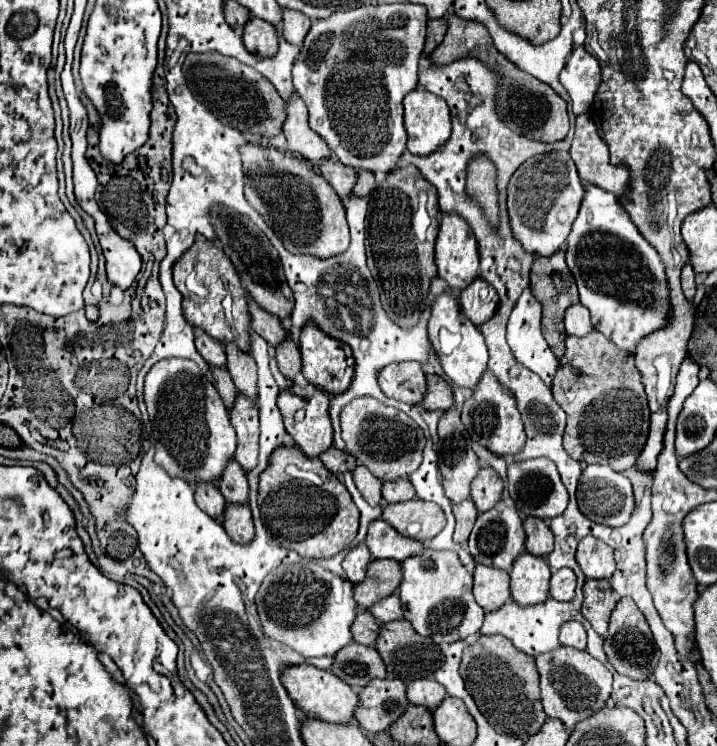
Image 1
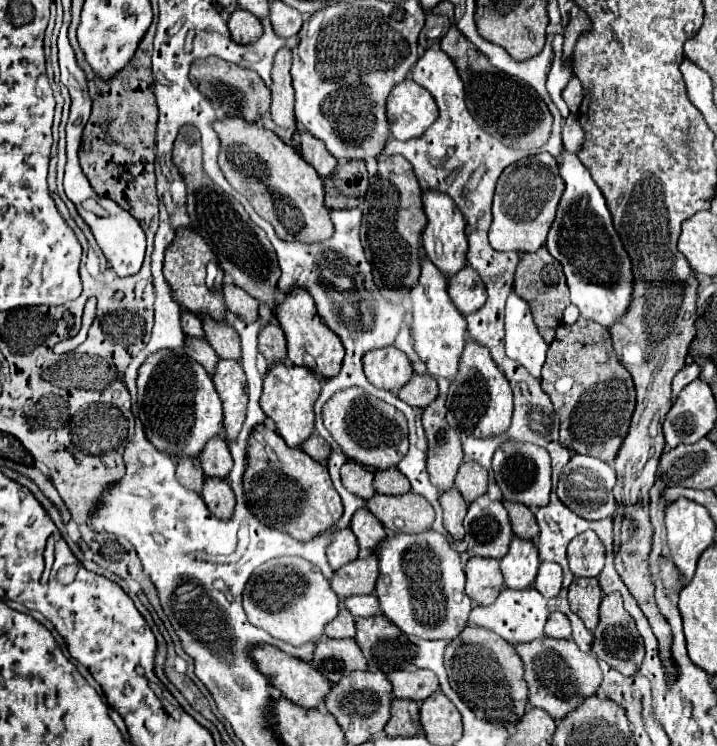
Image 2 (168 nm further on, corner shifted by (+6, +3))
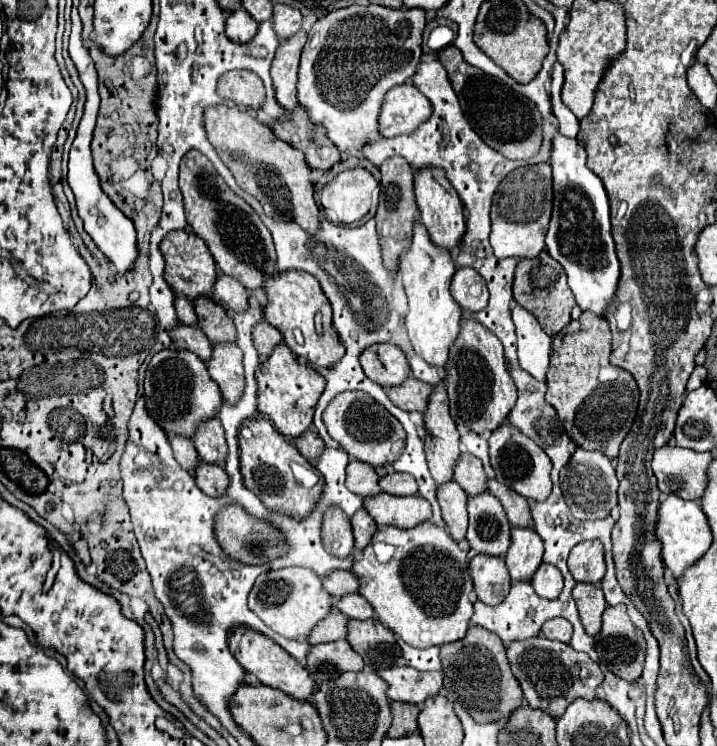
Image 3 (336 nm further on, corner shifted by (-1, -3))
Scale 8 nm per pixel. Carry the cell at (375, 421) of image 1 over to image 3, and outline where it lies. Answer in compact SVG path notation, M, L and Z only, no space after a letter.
M356 390L338 394L338 398L332 398L328 408L324 410L322 420L332 440L336 440L350 458L356 458L360 462L372 466L386 466L392 464L404 450L406 434L402 424L382 404L374 402L374 398L370 398L366 392Z

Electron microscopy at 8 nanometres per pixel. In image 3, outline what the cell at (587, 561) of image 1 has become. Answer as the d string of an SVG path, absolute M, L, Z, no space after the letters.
M598 540L576 544L568 556L568 570L576 582L598 584L606 572L602 544Z

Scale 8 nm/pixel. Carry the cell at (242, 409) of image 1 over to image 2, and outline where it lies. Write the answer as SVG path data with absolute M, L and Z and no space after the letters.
M219 360L213 384L223 402L225 434L229 440L235 440L247 414L247 382L241 364L235 364L235 360Z

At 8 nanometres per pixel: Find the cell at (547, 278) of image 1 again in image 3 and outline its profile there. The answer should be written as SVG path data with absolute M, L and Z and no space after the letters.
M542 250L542 254L538 254L538 258L522 258L516 266L516 274L514 274L514 286L512 286L512 292L514 292L514 300L530 310L536 320L540 322L542 330L548 334L548 336L554 336L558 334L566 324L570 324L570 312L576 304L574 300L574 294L572 290L568 288L568 282L566 282L566 274L564 274L564 268L554 260L550 258L550 254L546 250Z

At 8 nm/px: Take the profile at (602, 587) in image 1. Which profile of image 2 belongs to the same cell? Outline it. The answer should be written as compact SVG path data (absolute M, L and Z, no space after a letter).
M575 578L569 586L569 604L571 610L585 622L585 626L593 632L599 622L599 604L603 600L603 590L597 578L583 580Z

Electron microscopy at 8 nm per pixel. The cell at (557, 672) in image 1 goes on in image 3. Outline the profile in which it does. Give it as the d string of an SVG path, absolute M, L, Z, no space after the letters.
M540 636L510 642L506 646L506 658L510 662L512 674L520 682L520 688L528 704L532 708L548 712L552 718L562 716L568 704L572 704L576 698L594 700L596 688L604 680L602 670L586 652L576 652L570 644L554 642Z

